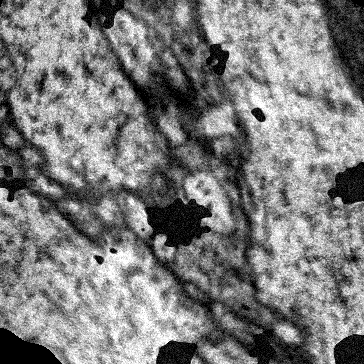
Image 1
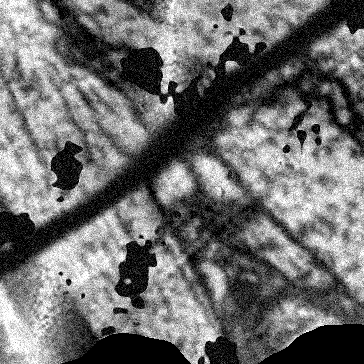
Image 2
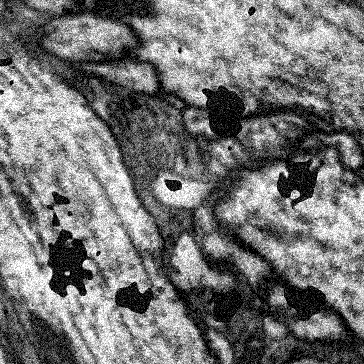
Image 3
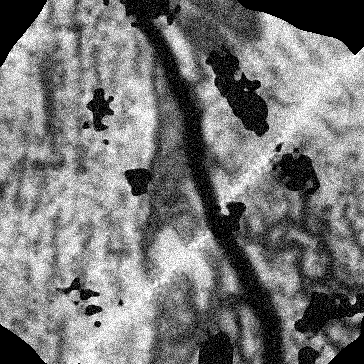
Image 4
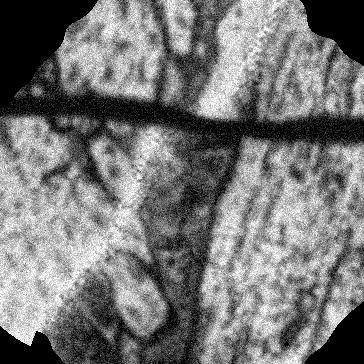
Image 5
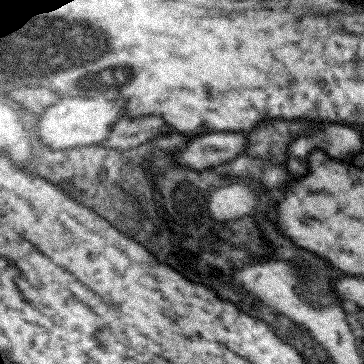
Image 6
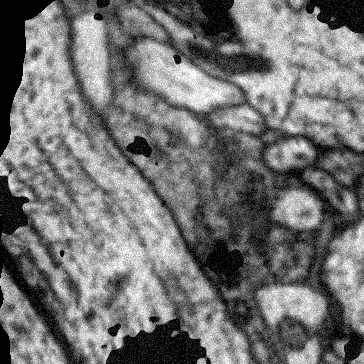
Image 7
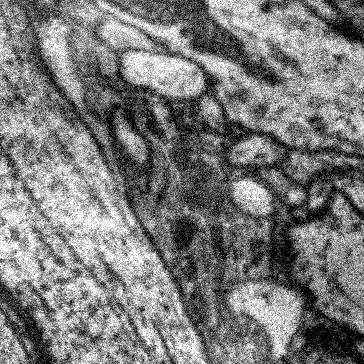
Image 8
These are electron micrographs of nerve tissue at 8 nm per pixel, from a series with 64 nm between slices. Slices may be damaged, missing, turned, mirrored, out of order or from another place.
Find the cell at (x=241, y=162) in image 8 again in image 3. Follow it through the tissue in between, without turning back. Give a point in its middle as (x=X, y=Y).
(x=199, y=124)

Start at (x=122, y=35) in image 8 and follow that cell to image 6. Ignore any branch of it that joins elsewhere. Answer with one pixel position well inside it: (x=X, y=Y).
(x=39, y=100)

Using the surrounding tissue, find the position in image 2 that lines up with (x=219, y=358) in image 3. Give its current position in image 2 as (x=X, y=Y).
(x=213, y=288)

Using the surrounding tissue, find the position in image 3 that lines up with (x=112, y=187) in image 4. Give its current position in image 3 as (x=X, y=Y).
(x=121, y=241)

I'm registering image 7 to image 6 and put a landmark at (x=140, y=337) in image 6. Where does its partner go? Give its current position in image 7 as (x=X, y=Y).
(x=132, y=317)

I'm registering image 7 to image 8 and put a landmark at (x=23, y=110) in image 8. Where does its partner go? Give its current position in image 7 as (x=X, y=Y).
(x=58, y=132)

